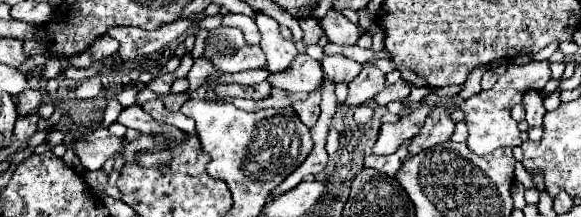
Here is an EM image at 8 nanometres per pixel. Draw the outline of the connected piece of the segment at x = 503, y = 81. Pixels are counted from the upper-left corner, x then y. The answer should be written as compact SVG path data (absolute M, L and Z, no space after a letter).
M532 61L528 65L508 65L508 71L498 77L492 89L480 91L474 97L466 99L460 109L464 111L464 123L468 125L468 147L476 155L486 155L498 147L516 147L522 143L520 129L516 121L510 117L510 109L522 101L524 93L544 89L550 81L550 63L548 61Z

